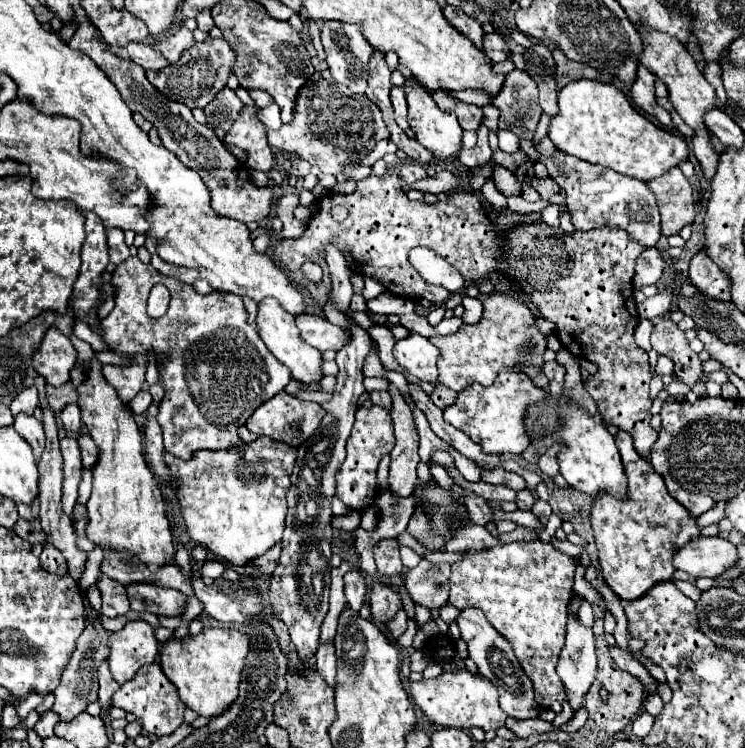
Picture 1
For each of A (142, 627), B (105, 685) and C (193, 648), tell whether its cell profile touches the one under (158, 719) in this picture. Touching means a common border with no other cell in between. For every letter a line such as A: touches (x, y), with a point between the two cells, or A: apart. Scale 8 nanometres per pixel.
A: touches (137, 671)
B: touches (114, 694)
C: touches (171, 682)

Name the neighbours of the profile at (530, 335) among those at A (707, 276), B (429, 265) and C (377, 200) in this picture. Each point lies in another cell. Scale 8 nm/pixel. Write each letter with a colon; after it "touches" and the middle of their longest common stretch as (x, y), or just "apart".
A: apart
B: apart
C: touches (514, 296)

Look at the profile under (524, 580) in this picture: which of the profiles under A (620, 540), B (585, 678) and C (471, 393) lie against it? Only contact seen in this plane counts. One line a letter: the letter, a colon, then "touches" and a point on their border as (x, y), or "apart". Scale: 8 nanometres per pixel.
A: apart
B: touches (559, 657)
C: apart

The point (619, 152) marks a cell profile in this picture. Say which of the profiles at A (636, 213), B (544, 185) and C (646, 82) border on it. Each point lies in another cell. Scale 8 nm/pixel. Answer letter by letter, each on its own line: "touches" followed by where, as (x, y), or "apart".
A: touches (601, 165)
B: apart
C: touches (663, 126)

